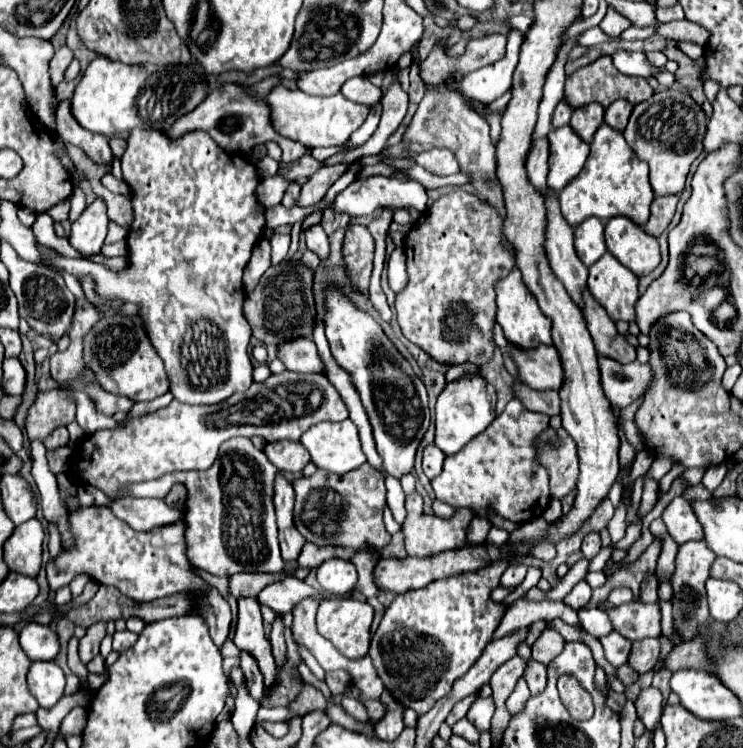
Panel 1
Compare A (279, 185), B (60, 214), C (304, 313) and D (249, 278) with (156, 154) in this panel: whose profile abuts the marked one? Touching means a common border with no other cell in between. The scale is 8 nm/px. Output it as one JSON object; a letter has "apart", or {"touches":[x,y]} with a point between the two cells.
{"A":{"touches":[255,194]},"B":"apart","C":{"touches":[245,317]},"D":{"touches":[247,264]}}

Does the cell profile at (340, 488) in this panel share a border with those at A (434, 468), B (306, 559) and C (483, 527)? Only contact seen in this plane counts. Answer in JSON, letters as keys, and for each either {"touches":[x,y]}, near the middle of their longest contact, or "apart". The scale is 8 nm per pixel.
{"A":"apart","B":{"touches":[336,546]},"C":"apart"}

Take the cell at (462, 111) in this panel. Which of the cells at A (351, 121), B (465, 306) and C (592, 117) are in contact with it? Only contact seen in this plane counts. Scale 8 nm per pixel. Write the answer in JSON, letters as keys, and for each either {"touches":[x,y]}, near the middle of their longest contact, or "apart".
{"A":"apart","B":{"touches":[494,208]},"C":"apart"}

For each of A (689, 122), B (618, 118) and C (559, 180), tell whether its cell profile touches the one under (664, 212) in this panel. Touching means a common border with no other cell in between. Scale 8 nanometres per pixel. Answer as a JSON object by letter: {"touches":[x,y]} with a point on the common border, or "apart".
{"A":{"touches":[666,195]},"B":"apart","C":"apart"}

